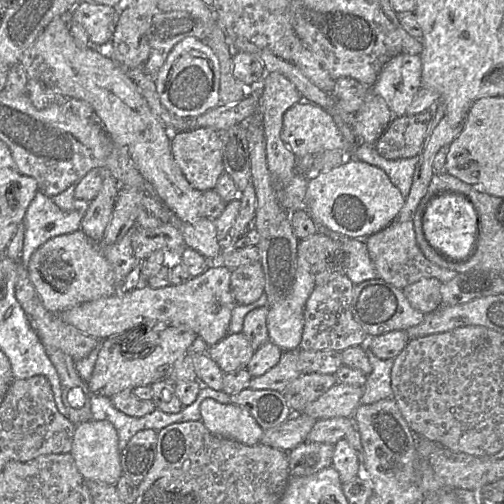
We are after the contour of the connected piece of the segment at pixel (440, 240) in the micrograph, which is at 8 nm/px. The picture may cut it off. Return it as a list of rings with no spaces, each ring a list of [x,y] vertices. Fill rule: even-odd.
[[[445,194],[433,199],[423,216],[423,232],[428,243],[454,258],[470,254],[476,238],[477,214],[471,204],[458,194]]]

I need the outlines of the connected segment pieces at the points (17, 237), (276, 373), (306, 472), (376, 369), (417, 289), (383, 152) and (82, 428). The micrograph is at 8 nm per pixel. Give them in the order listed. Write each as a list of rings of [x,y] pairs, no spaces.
[[[20,225],[6,249],[6,256],[15,262],[17,268],[17,278],[15,285],[16,299],[24,310],[31,328],[35,331],[46,350],[47,348],[58,349],[72,357],[76,363],[86,358],[95,347],[101,344],[102,341],[95,337],[86,335],[75,327],[66,324],[61,320],[59,315],[54,315],[45,308],[39,294],[30,281],[27,269],[24,268],[21,263],[23,242],[24,229]]]
[[[299,349],[283,352],[279,362],[265,374],[252,377],[249,388],[254,390],[275,390],[282,393],[288,384],[302,373],[298,369]]]
[[[306,441],[289,452],[290,476],[309,476],[332,465],[334,445]]]
[[[366,344],[360,345],[364,348],[368,360],[372,366],[372,372],[367,375],[367,380],[363,385],[363,395],[360,399],[361,404],[373,404],[380,400],[392,398],[391,369],[393,359],[382,360],[376,357]]]
[[[422,278],[406,286],[402,291],[415,310],[428,314],[442,306],[441,284],[436,278]]]
[[[432,110],[397,116],[376,141],[378,153],[386,159],[418,156],[424,146],[433,117]]]
[[[91,420],[76,426],[70,454],[85,481],[93,480],[115,486],[122,476],[118,434],[113,424],[106,420]]]

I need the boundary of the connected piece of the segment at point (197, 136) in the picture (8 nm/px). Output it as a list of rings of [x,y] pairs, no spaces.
[[[196,128],[172,133],[171,152],[189,184],[199,190],[215,188],[218,178],[224,173],[221,155],[221,144],[217,130],[212,128]]]

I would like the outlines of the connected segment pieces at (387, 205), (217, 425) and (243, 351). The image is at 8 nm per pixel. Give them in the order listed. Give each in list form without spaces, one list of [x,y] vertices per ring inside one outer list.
[[[355,158],[346,160],[343,164],[331,169],[328,172],[320,173],[314,177],[308,178],[308,186],[306,192],[306,211],[309,213],[309,215],[316,223],[316,230],[317,230],[317,224],[321,224],[329,228],[330,230],[344,234],[345,236],[359,238],[359,239],[366,239],[368,236],[379,232],[380,230],[384,229],[389,224],[391,224],[396,219],[404,203],[405,203],[405,197],[402,195],[400,190],[391,182],[388,175],[382,169]]]
[[[205,399],[200,405],[201,421],[216,436],[253,446],[260,443],[263,429],[246,410],[232,403]]]
[[[228,333],[223,339],[208,346],[206,354],[224,373],[243,370],[247,367],[255,349],[241,333]]]

